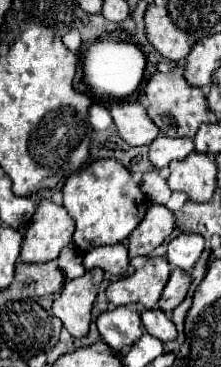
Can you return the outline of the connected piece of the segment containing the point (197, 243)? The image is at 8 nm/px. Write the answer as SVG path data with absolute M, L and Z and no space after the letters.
M181 233L177 235L167 249L167 259L171 265L191 271L191 267L197 263L199 255L203 253L203 243L205 239L197 233Z

